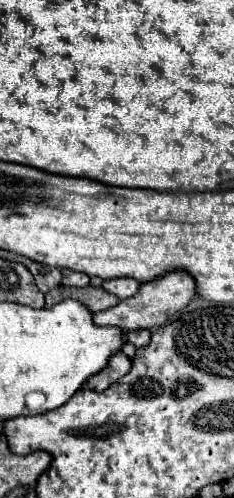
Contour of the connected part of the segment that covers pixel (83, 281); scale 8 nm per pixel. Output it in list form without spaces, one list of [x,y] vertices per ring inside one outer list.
[[[63,271],[63,285],[69,287],[87,287],[89,285],[89,275],[79,273],[79,271]]]

